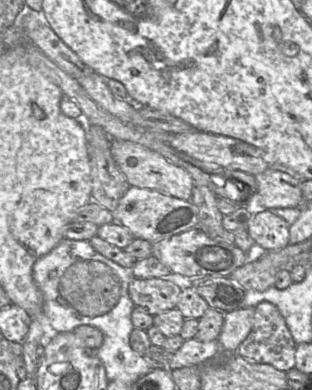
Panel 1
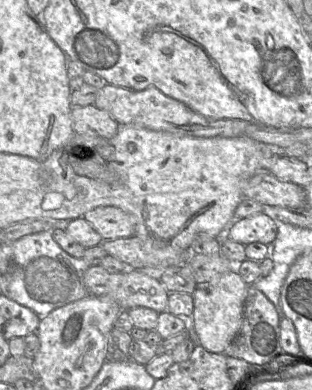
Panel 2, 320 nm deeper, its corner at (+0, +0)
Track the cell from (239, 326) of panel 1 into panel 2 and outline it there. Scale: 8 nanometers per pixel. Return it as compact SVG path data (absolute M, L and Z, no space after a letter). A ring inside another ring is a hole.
M231 270L209 284L199 285L192 293L192 322L199 345L217 354L224 353L230 346L241 329L248 286L236 270Z

